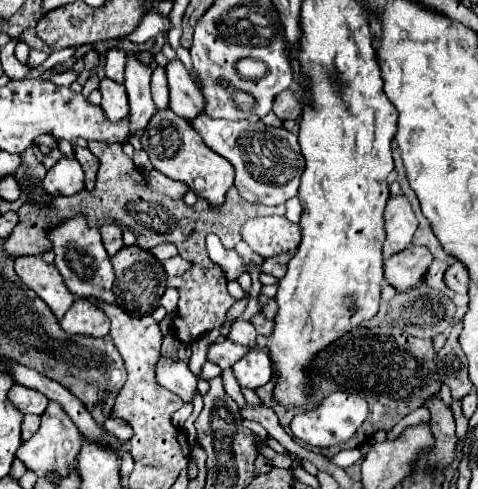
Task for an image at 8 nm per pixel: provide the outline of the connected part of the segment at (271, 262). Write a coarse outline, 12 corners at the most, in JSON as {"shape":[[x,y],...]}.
{"shape":[[289,254],[265,258],[261,270],[275,278],[285,274]]}

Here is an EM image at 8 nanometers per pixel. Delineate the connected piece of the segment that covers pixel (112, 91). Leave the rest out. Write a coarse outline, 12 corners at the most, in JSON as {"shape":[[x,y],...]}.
{"shape":[[103,78],[101,108],[107,120],[123,120],[129,114],[123,84]]}

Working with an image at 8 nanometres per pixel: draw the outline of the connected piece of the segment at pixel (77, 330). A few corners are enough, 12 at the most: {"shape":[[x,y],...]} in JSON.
{"shape":[[75,298],[61,328],[79,336],[109,334],[107,316],[87,298]]}

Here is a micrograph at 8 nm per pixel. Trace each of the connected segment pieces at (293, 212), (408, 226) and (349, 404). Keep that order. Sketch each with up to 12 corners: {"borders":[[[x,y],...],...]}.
{"borders":[[[299,198],[287,200],[287,216],[291,222],[299,222],[301,204]],[[389,198],[383,256],[405,250],[417,230],[409,200]],[[335,392],[295,416],[291,432],[315,448],[347,442],[367,400]]]}

